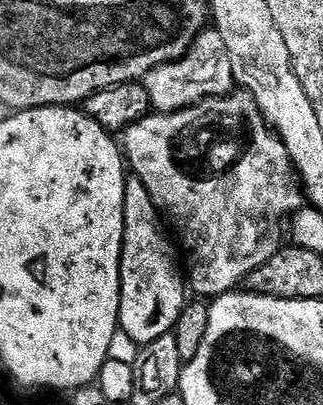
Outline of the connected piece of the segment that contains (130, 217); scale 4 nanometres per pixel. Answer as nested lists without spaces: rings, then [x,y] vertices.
[[[129,176],[126,180],[125,185],[125,231],[124,231],[124,241],[122,242],[122,253],[121,253],[121,301],[120,301],[120,313],[118,314],[119,328],[125,332],[128,337],[136,341],[140,347],[150,344],[152,341],[156,341],[156,338],[162,337],[169,334],[175,324],[178,323],[179,315],[183,311],[185,304],[188,299],[188,293],[186,290],[186,281],[183,274],[176,269],[176,261],[174,259],[174,251],[176,255],[176,249],[174,249],[169,241],[169,239],[164,235],[162,227],[164,228],[163,220],[161,219],[160,212],[155,209],[155,203],[152,201],[148,194],[146,188],[144,188],[144,183],[138,178]]]

